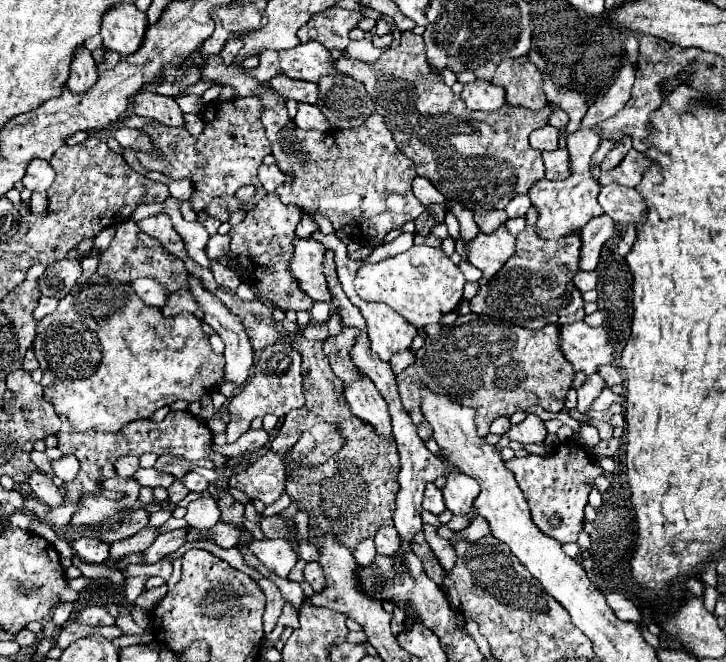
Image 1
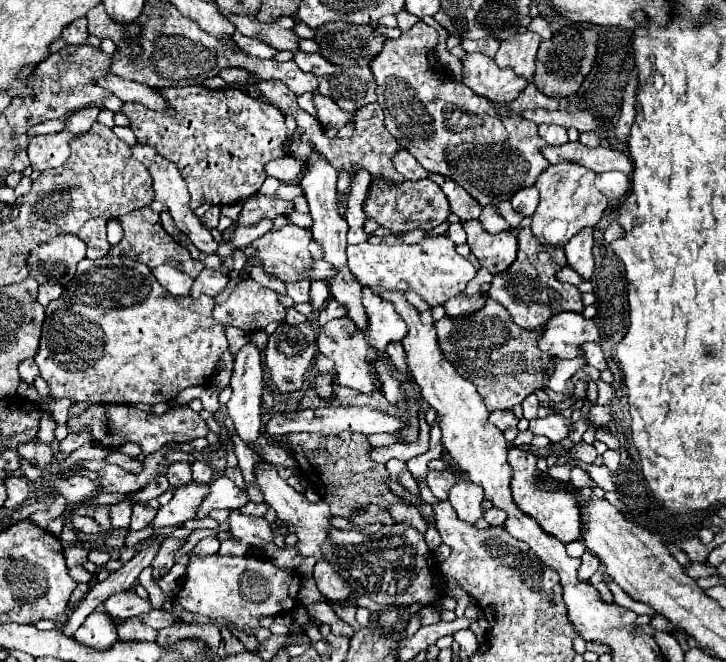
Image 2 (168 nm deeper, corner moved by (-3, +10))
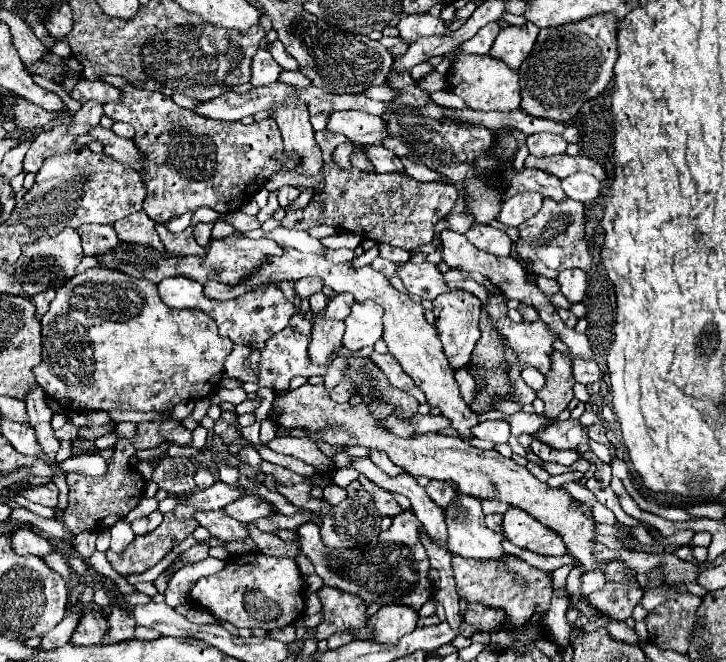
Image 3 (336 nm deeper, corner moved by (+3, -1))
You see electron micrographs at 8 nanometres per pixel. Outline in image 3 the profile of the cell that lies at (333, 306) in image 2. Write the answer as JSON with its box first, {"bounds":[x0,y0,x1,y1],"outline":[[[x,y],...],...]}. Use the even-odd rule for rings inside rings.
{"bounds":[323,292,355,320],"outline":[[[349,292],[337,294],[337,296],[333,296],[329,300],[327,310],[323,314],[329,316],[329,318],[333,318],[333,320],[345,320],[345,316],[349,316],[349,308],[351,308],[353,302],[355,302],[353,294],[349,294]]]}

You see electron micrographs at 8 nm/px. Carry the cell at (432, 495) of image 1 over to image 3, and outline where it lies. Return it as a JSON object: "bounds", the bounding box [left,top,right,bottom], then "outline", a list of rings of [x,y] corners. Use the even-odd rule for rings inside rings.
{"bounds":[425,480,457,508],"outline":[[[431,480],[425,490],[431,496],[431,500],[441,508],[445,508],[457,494],[457,490],[449,482],[441,482],[441,480]]]}

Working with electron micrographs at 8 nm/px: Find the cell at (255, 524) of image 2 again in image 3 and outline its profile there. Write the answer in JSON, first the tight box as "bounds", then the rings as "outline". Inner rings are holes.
{"bounds":[193,510,247,542],"outline":[[[197,510],[193,516],[203,528],[207,528],[213,536],[217,536],[223,542],[231,542],[231,540],[245,540],[247,528],[245,524],[233,520],[229,514],[225,514],[223,510],[211,510],[211,512],[203,512]]]}

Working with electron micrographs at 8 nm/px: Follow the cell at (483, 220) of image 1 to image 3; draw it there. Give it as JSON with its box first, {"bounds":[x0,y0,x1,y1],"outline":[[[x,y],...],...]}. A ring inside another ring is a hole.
{"bounds":[467,224,513,256],"outline":[[[477,224],[471,226],[467,230],[467,238],[473,246],[477,246],[479,250],[491,252],[495,256],[509,256],[511,254],[511,246],[513,242],[509,240],[509,236],[497,228],[493,228],[491,224]]]}

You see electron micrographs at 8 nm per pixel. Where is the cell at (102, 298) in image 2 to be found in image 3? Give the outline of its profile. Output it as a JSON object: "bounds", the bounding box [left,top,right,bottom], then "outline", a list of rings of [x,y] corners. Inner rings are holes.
{"bounds":[33,268,233,412],"outline":[[[87,268],[81,274],[75,274],[67,284],[63,284],[57,290],[57,296],[49,308],[49,312],[41,318],[41,334],[43,334],[43,360],[37,368],[33,368],[33,374],[39,382],[39,386],[45,390],[49,398],[53,398],[63,410],[69,412],[95,412],[95,410],[135,410],[135,412],[167,412],[173,406],[177,406],[183,400],[197,400],[197,398],[207,398],[213,394],[217,384],[223,378],[223,364],[225,358],[233,350],[233,342],[229,338],[219,336],[215,320],[205,314],[203,310],[193,310],[193,308],[183,308],[183,310],[173,310],[165,306],[159,298],[157,284],[147,282],[147,280],[137,280],[131,276],[125,276],[121,272],[111,272],[109,268]]]}

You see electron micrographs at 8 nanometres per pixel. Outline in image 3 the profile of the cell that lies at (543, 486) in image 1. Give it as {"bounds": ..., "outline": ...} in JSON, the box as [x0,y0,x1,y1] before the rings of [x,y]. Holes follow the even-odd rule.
{"bounds":[503,508,567,556],"outline":[[[509,508],[503,514],[503,534],[505,538],[525,550],[545,554],[545,556],[563,556],[567,554],[567,548],[555,532],[549,532],[541,522],[533,520],[527,512],[521,512],[521,508]]]}

